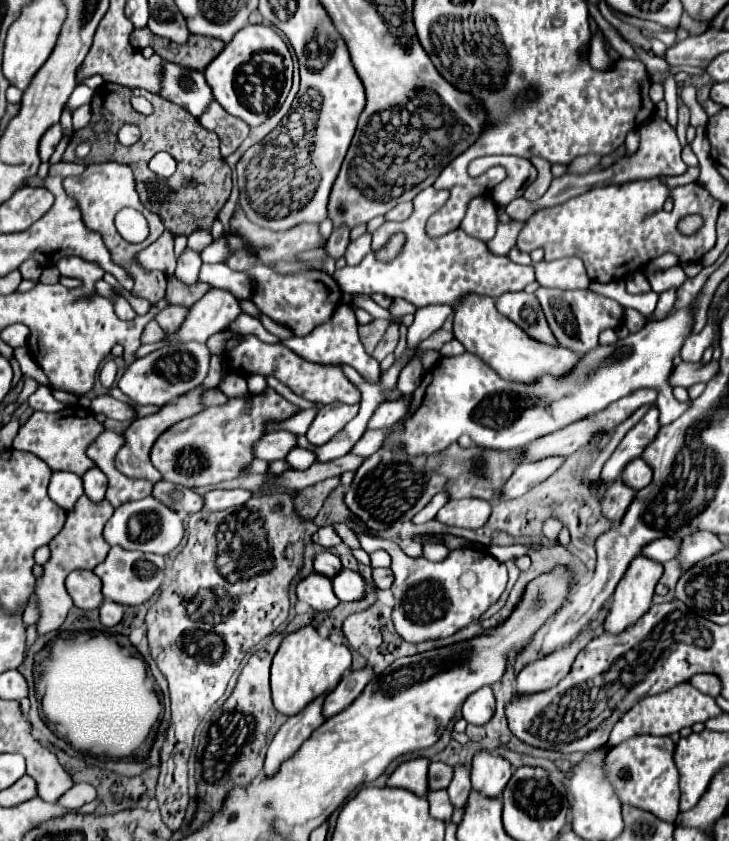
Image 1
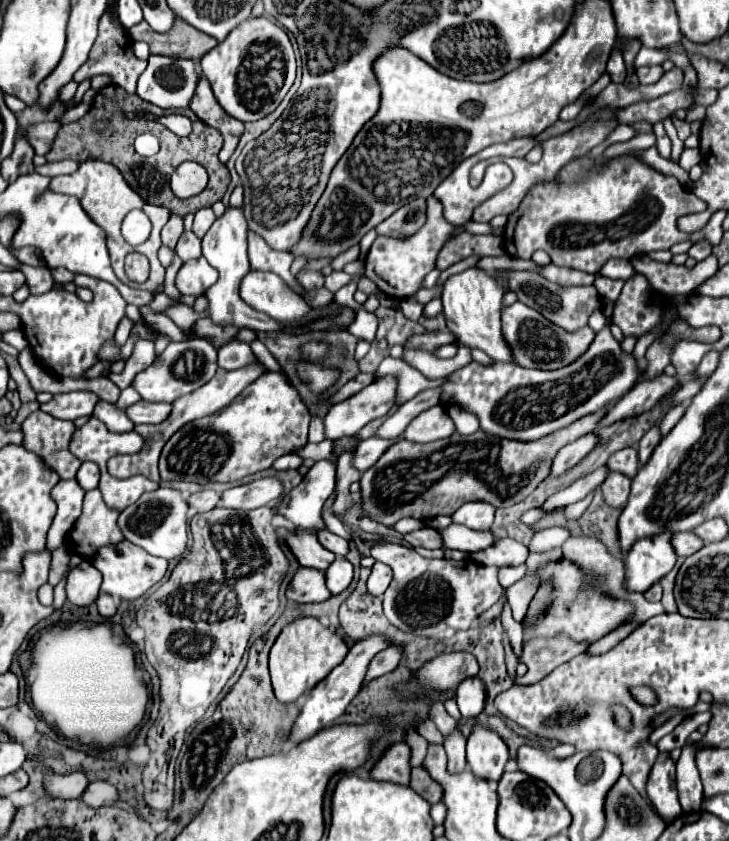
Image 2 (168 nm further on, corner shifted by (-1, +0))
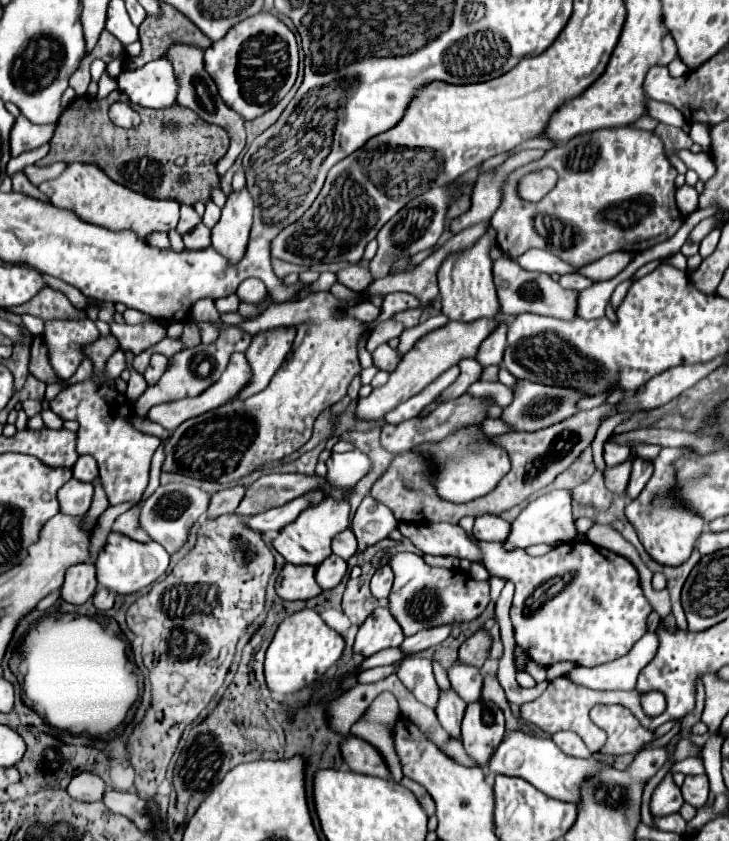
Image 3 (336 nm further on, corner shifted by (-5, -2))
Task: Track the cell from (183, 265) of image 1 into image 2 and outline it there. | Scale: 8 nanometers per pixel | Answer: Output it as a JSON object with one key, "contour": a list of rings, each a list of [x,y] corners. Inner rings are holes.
{"contour":[[[184,232],[176,244],[176,254],[182,258],[182,262],[194,260],[202,256],[202,248],[200,248],[200,238],[194,232]]]}

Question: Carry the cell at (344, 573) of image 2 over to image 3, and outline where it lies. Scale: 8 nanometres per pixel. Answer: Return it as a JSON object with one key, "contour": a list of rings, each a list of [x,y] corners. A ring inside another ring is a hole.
{"contour":[[[330,556],[322,566],[316,568],[316,582],[322,586],[322,590],[332,590],[340,584],[340,580],[346,576],[348,564],[340,556]]]}

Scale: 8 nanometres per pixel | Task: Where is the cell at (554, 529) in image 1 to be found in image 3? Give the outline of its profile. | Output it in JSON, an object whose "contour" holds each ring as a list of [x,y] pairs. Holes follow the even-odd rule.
{"contour":[[[484,514],[484,516],[476,516],[472,534],[474,534],[476,540],[498,542],[498,540],[506,540],[508,538],[510,528],[512,528],[512,524],[506,522],[506,520],[502,520],[500,516]]]}

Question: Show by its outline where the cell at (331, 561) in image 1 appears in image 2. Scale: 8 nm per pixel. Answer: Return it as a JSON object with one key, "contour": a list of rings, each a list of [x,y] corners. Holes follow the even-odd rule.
{"contour":[[[296,530],[286,536],[286,546],[294,554],[300,566],[310,566],[318,570],[326,570],[334,562],[334,554],[330,554],[318,542],[318,530]]]}

